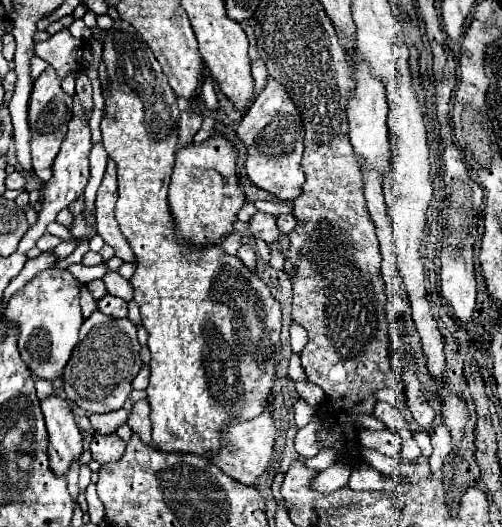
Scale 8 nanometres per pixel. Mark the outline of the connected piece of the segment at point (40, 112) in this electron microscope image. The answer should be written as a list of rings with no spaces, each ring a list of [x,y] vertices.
[[[47,67],[33,85],[33,93],[29,99],[29,129],[31,129],[31,155],[33,155],[33,169],[35,175],[43,181],[49,181],[53,171],[53,159],[59,153],[59,147],[65,139],[67,123],[73,117],[71,111],[71,97],[61,89],[61,79],[57,79],[55,69]]]

